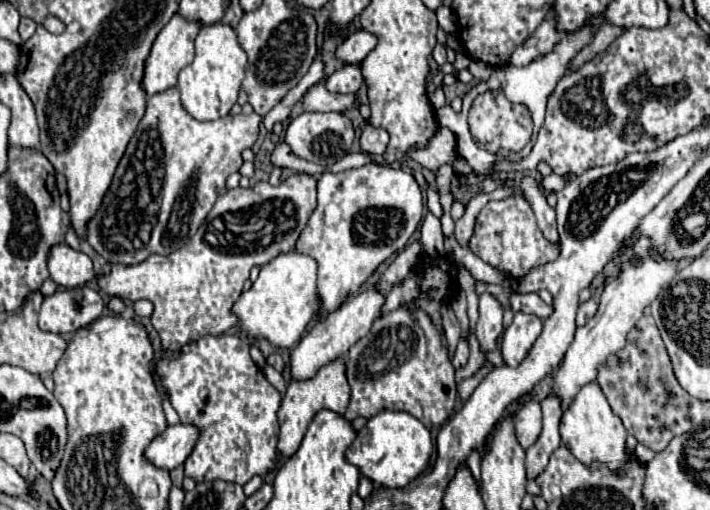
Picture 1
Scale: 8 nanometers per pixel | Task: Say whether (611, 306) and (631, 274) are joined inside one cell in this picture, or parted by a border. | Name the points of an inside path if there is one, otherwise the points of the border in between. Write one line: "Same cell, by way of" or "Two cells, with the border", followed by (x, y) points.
Same cell, by way of (622, 302)

